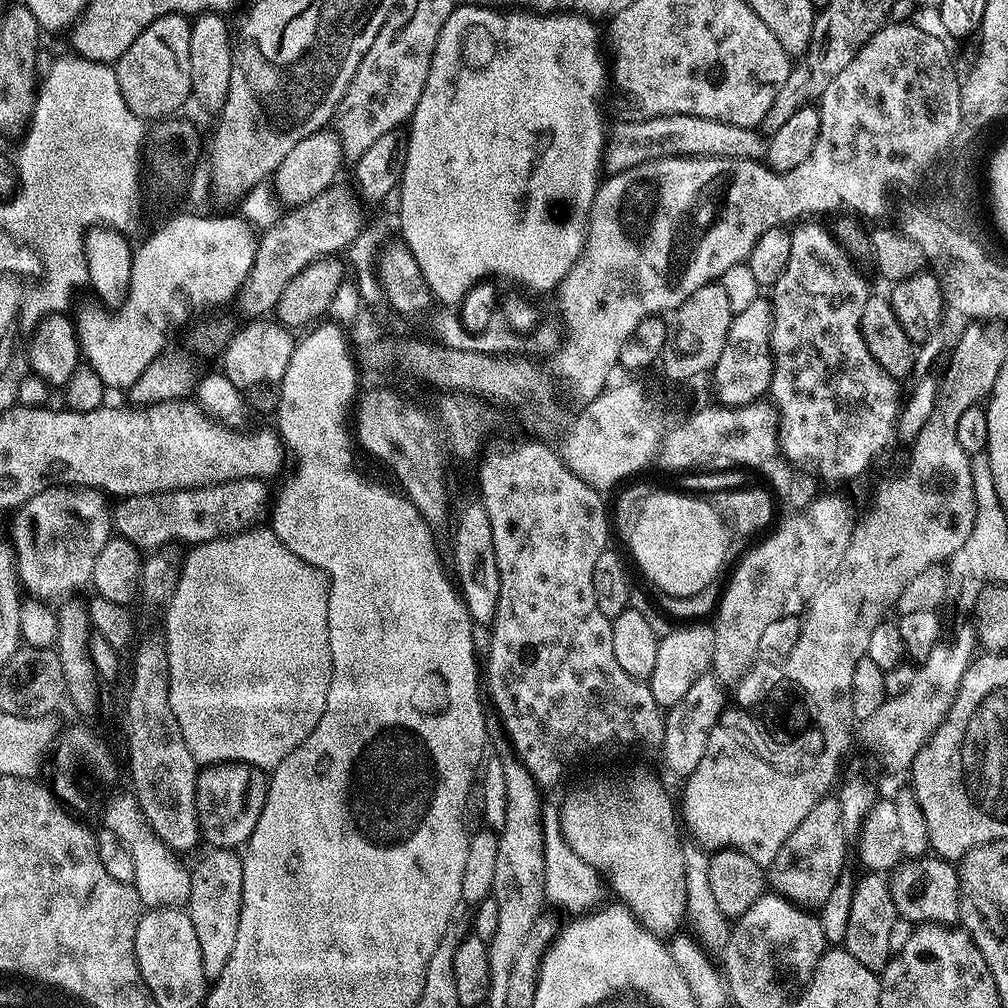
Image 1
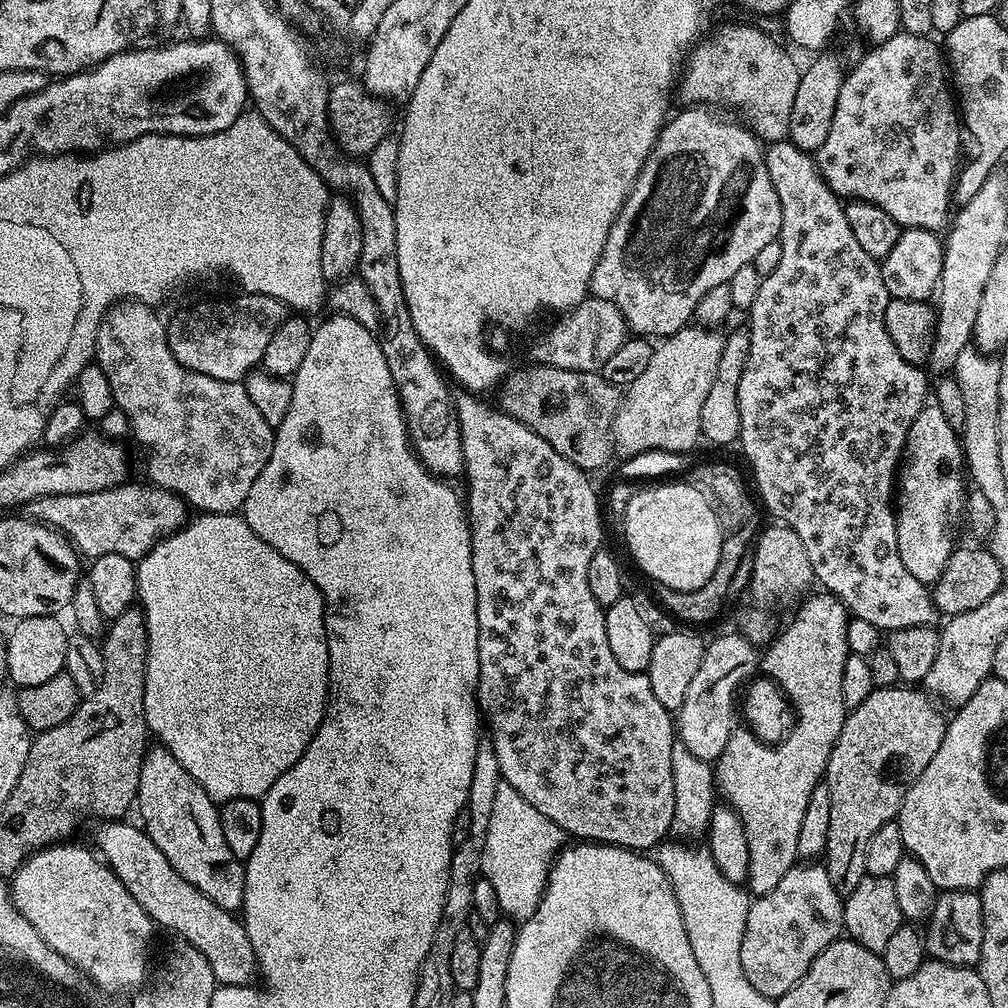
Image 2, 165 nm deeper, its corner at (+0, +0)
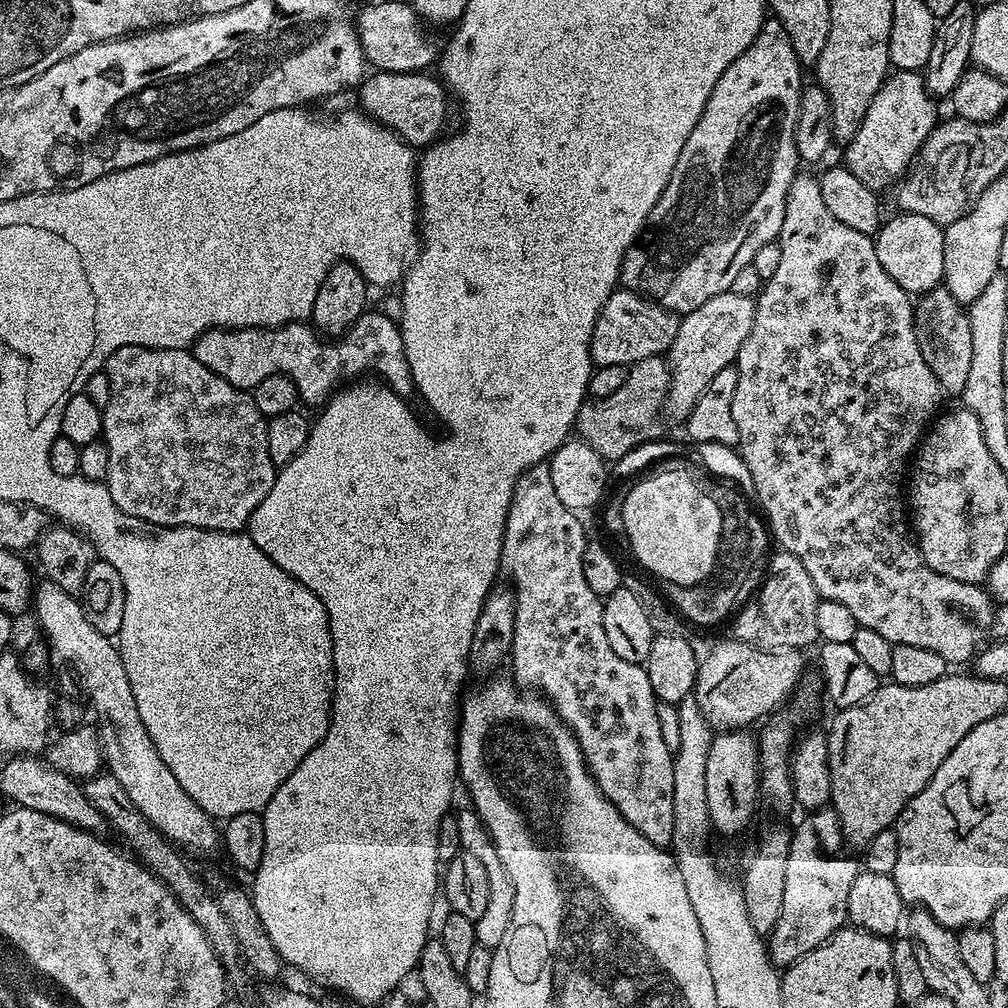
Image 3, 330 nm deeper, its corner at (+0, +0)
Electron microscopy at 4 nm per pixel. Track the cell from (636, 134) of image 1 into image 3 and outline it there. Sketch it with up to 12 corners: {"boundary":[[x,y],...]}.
{"boundary":[[790,182],[734,366],[775,543],[893,645],[969,663],[926,566],[942,401],[873,237]]}

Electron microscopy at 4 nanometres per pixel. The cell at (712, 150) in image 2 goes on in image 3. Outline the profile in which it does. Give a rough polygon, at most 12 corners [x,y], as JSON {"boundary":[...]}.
{"boundary":[[765,19],[620,279],[687,314],[782,230],[802,65]]}

